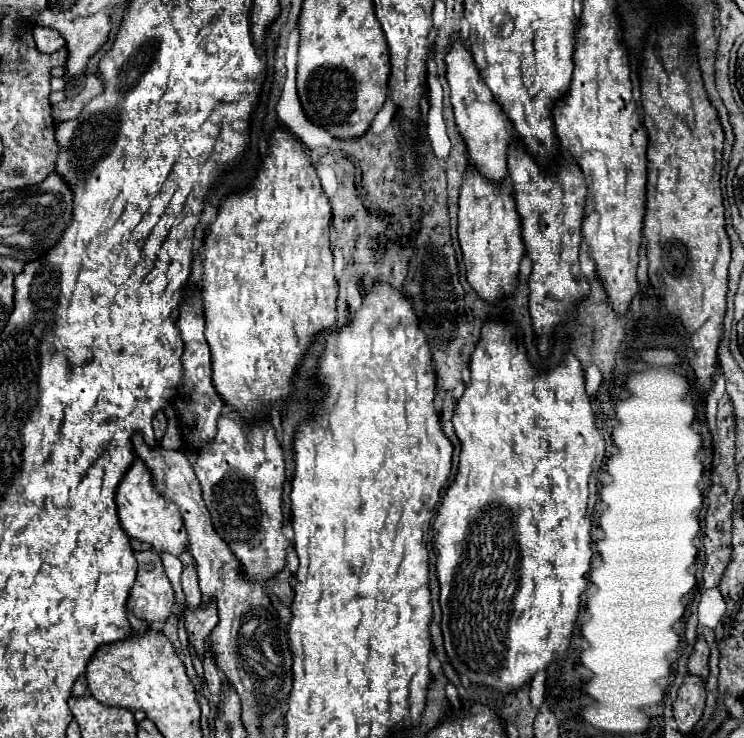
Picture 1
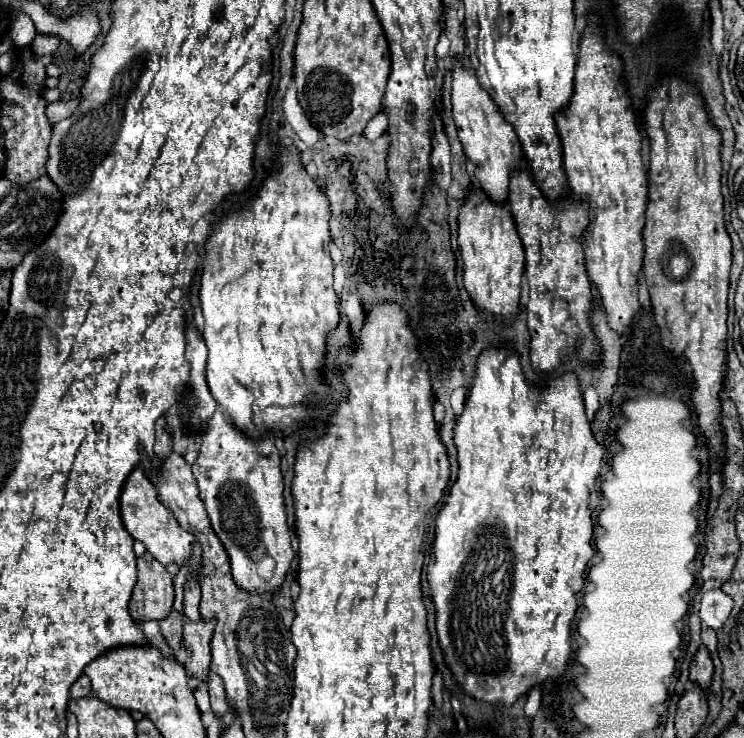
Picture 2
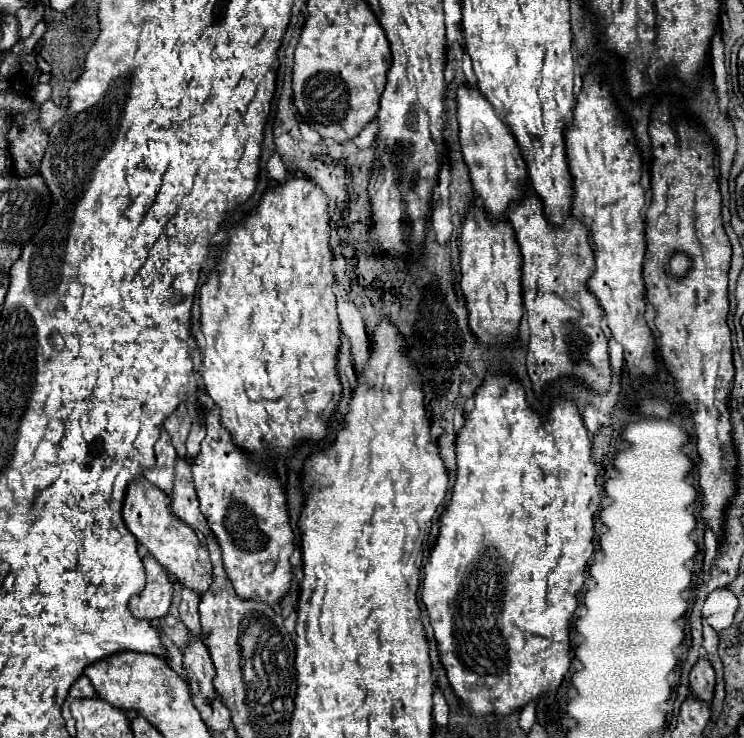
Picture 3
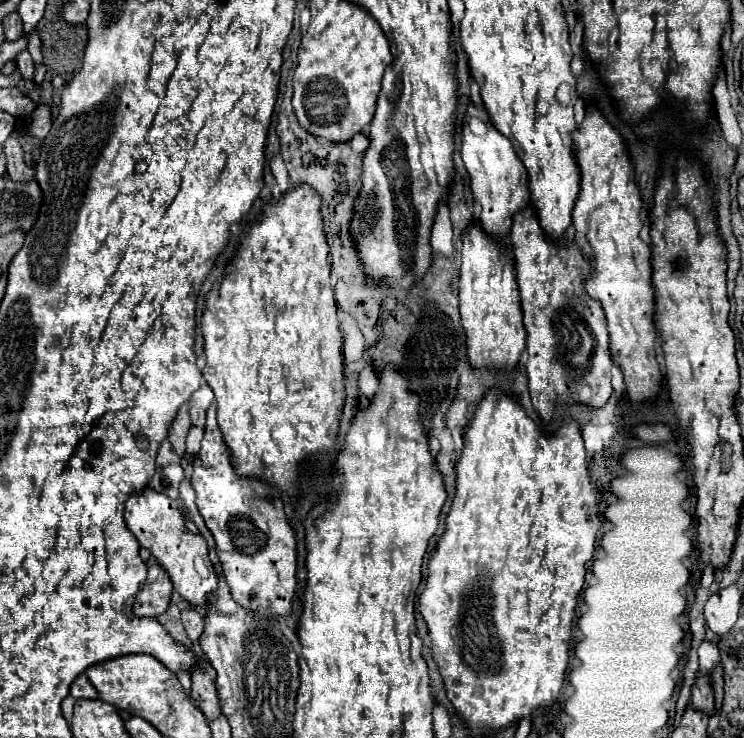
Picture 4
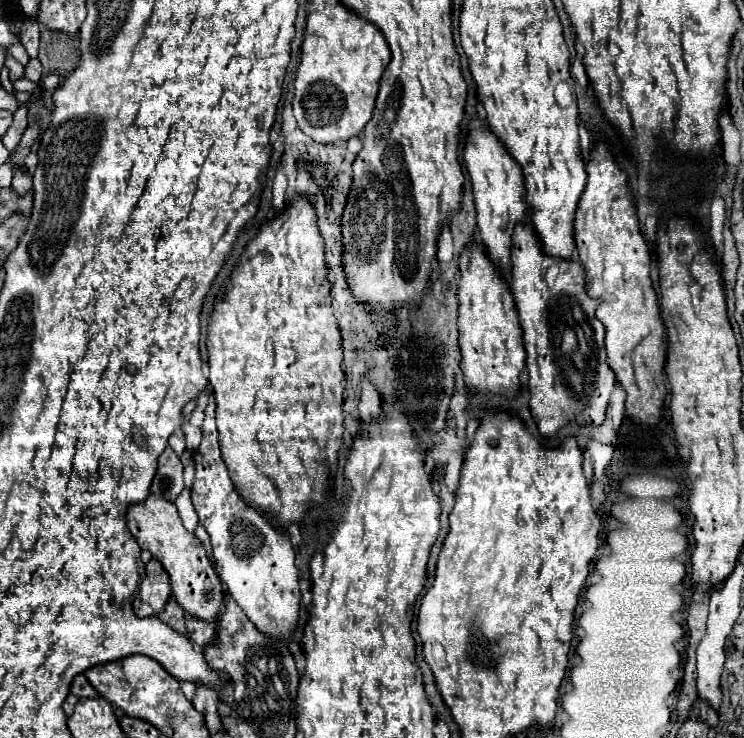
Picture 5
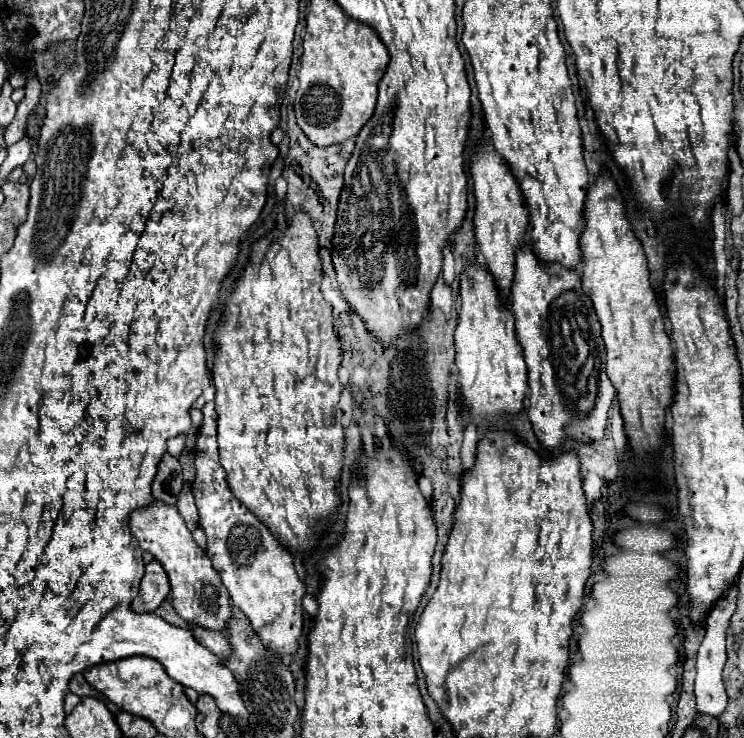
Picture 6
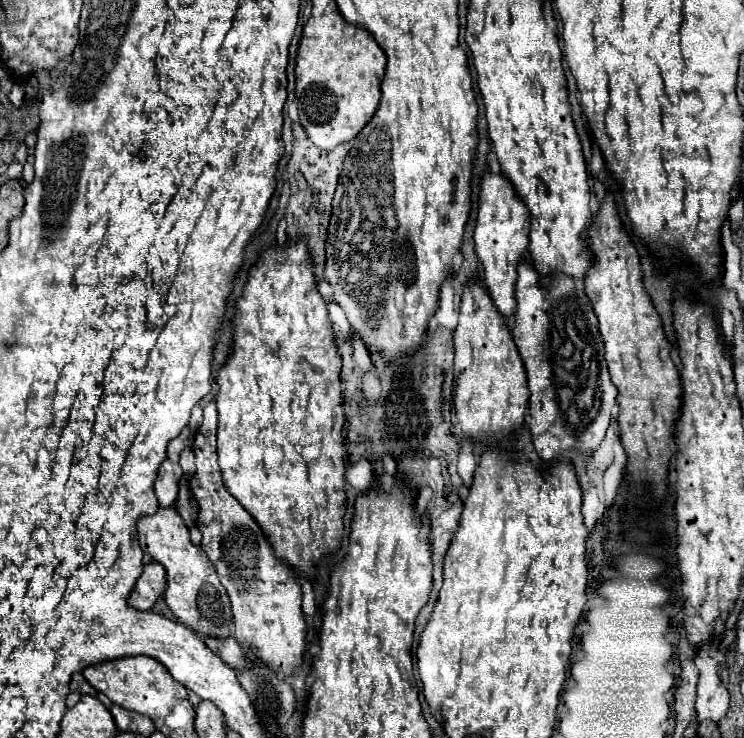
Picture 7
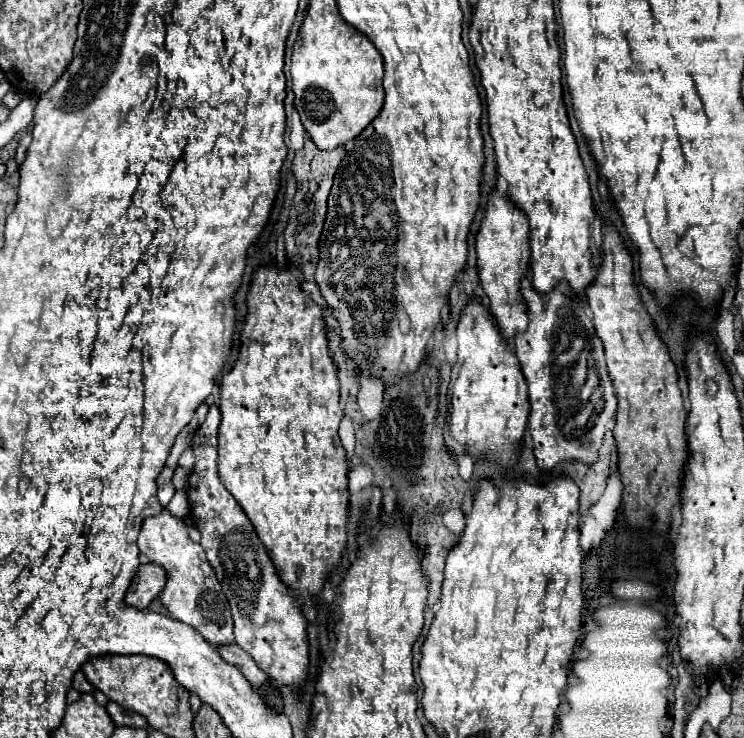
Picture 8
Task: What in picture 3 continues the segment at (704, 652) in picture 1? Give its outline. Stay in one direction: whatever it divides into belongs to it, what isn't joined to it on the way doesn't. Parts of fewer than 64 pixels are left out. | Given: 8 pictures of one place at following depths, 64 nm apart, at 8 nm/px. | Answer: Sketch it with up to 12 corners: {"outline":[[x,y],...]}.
{"outline":[[700,658],[690,672],[692,696],[712,704],[714,670]]}

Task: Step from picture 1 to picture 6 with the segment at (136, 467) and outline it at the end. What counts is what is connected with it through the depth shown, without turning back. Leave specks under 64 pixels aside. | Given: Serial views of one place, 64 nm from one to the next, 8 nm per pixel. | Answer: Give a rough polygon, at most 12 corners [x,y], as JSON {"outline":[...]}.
{"outline":[[138,508],[130,530],[164,566],[190,626],[224,632],[228,590],[178,508]]}

